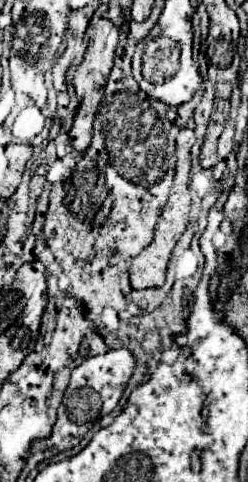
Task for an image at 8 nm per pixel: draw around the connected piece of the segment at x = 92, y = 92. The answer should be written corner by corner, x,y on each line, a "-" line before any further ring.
99,19
97,25
93,27
93,37
91,37
91,41
89,41
85,59
81,61
81,65
79,65
77,71
75,71
73,85
75,85
77,97
79,97
79,101
81,101
81,103
79,103
79,109
77,109
77,115
75,115
73,129
71,129
71,133
69,133
71,145
73,145
75,151
85,151
85,149
89,147
89,143
91,143
91,137
93,137
93,119
95,119
97,107
99,107
99,103
101,103
107,77
109,77
111,67
113,67
113,57
115,57
117,39
119,39
117,27
115,27
109,19

